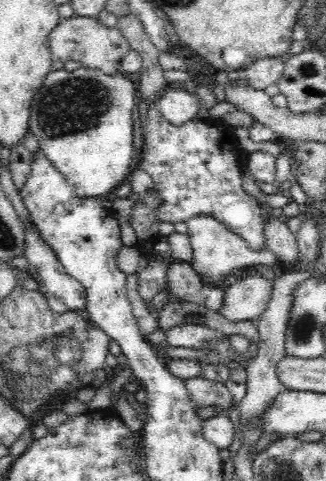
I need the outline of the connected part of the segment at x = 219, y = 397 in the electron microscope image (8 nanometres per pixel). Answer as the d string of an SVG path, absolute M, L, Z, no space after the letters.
M203 376L185 380L185 387L189 400L199 407L219 406L226 413L236 403L226 385L206 380Z

